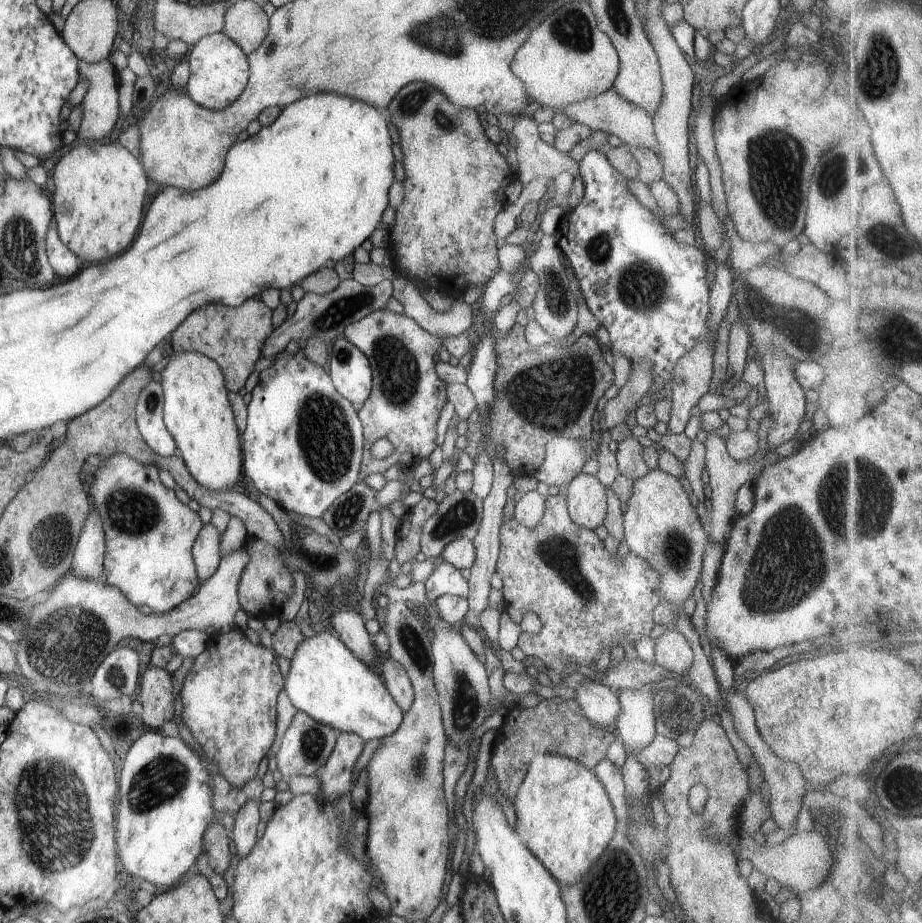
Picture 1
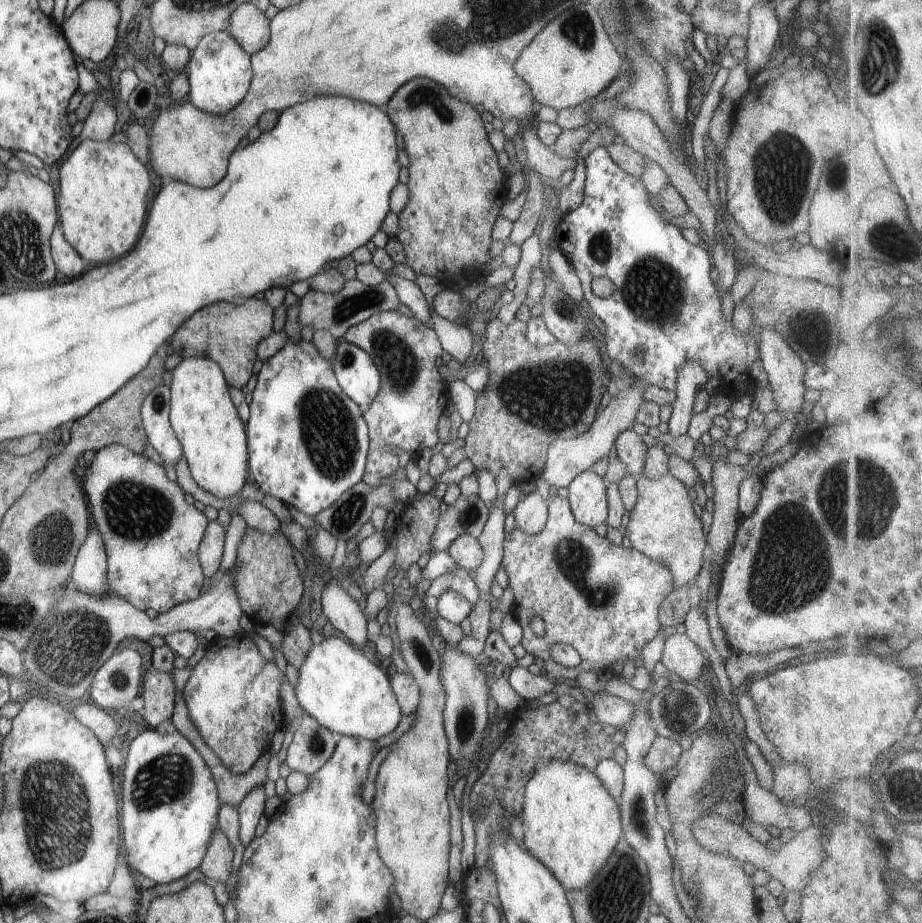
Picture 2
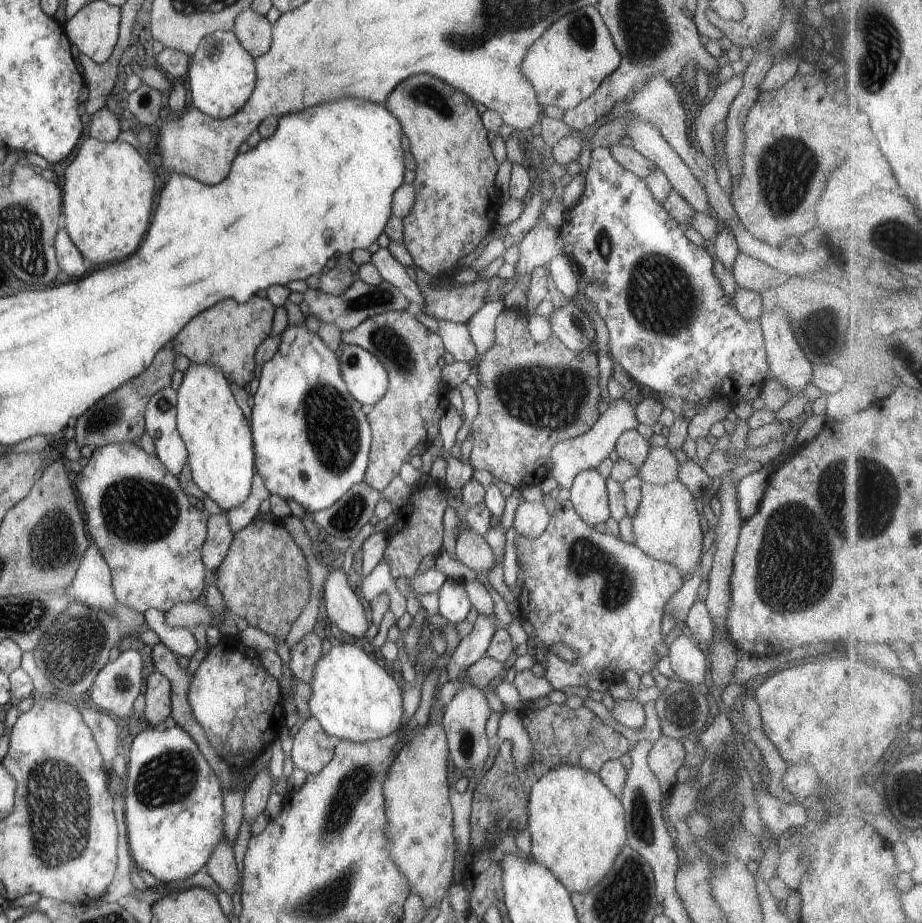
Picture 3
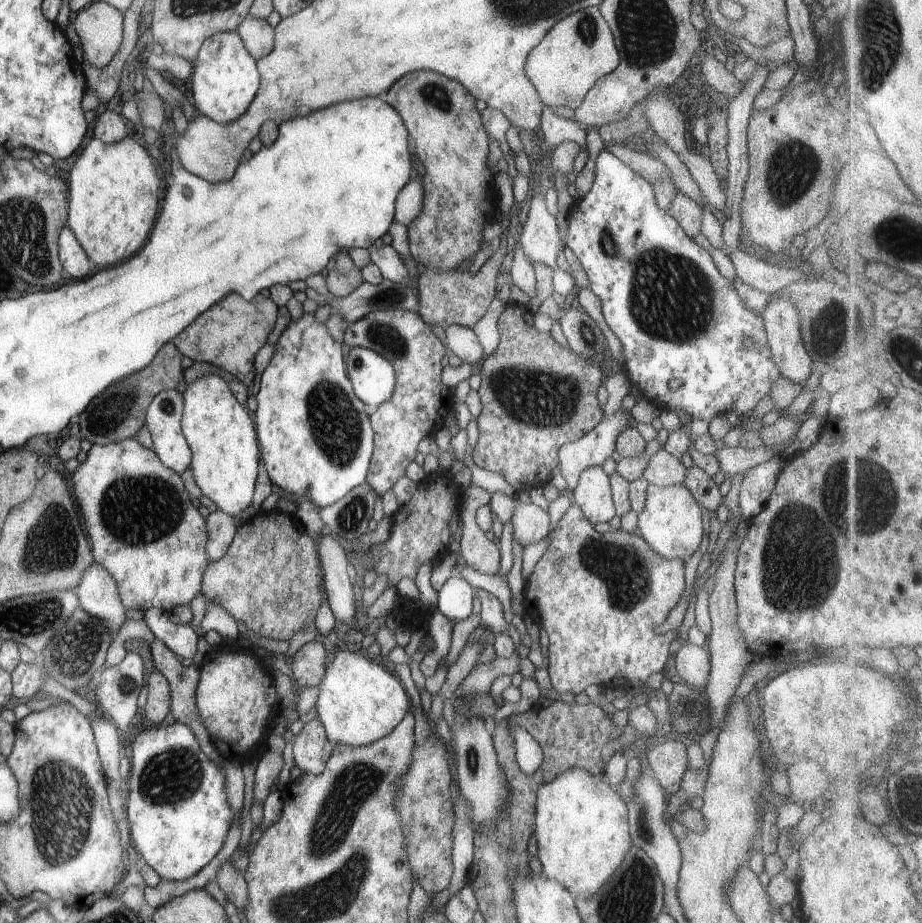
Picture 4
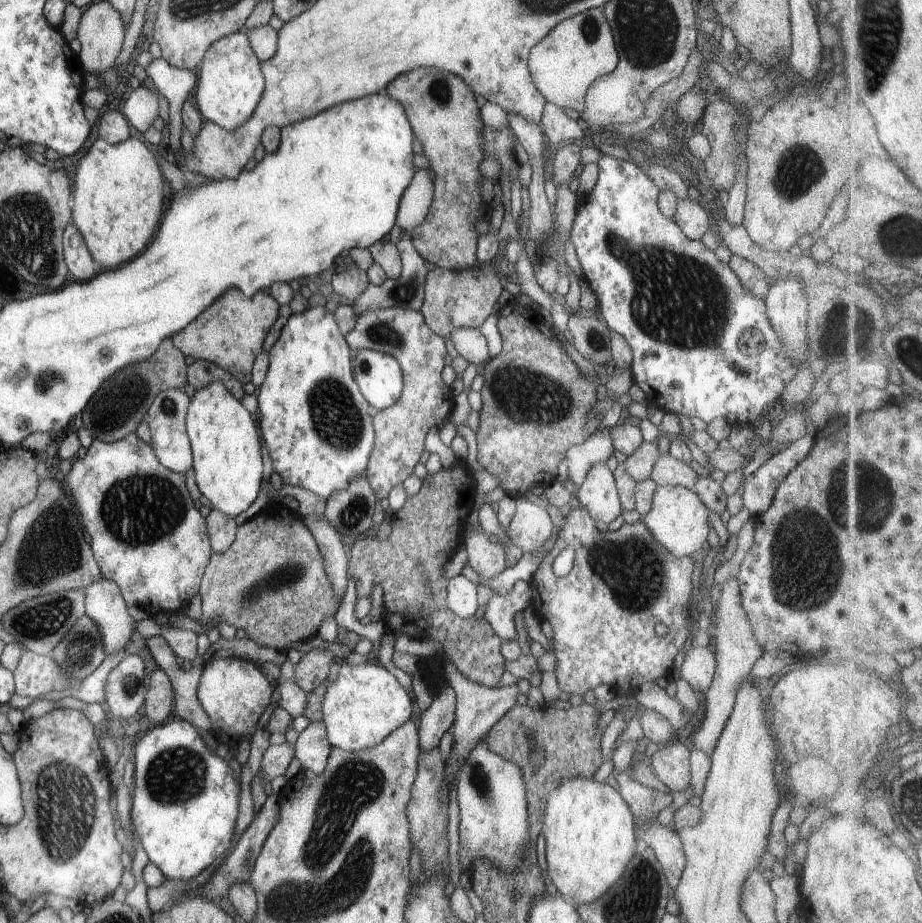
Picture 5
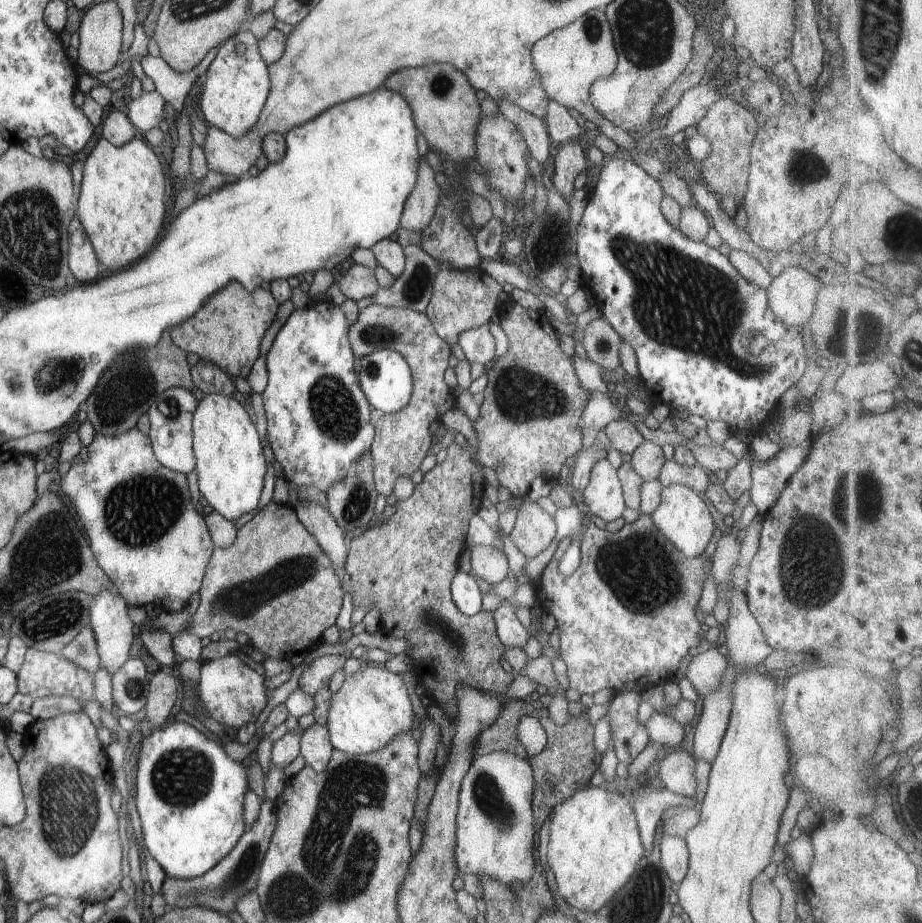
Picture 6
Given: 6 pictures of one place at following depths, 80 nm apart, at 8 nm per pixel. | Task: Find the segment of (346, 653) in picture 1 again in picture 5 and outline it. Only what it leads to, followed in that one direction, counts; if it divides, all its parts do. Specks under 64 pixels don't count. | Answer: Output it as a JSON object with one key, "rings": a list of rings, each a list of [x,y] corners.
{"rings":[[[337,660],[340,668],[336,680],[326,687],[322,708],[322,723],[325,725],[327,742],[345,752],[370,749],[380,743],[392,730],[407,722],[411,716],[411,700],[401,684],[384,667],[374,662],[365,662],[357,666],[345,664],[345,660]]]}

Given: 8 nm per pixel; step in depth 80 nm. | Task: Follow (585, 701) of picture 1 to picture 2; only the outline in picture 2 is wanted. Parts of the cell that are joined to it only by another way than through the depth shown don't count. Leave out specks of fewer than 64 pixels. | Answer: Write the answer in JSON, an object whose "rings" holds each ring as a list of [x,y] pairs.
{"rings":[[[601,691],[595,693],[594,700],[588,708],[595,713],[603,725],[623,728],[632,719],[634,706],[629,701]]]}

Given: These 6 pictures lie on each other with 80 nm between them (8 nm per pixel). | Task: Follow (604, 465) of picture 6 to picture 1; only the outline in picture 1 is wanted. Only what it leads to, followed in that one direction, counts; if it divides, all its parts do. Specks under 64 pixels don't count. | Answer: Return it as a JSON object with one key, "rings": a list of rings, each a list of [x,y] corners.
{"rings":[[[579,473],[567,484],[566,507],[571,520],[593,531],[606,513],[605,487],[595,475]]]}

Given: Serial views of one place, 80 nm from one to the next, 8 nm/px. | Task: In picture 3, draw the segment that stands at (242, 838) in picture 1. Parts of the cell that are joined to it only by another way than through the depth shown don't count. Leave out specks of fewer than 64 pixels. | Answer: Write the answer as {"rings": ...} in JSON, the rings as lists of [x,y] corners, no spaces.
{"rings":[[[261,767],[254,775],[248,790],[242,798],[242,817],[250,822],[256,814],[264,809],[266,800],[271,793],[271,776],[267,767]]]}

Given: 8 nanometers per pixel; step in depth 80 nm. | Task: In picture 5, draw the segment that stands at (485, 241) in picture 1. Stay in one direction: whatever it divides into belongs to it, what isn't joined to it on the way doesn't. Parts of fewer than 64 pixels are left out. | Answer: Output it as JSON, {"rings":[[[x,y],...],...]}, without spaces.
{"rings":[[[419,67],[392,78],[383,88],[383,92],[397,101],[406,112],[411,130],[420,142],[422,153],[429,161],[431,170],[435,173],[435,178],[432,179],[433,192],[429,210],[423,222],[409,231],[414,249],[431,268],[458,271],[474,267],[477,264],[476,242],[479,235],[475,233],[473,223],[477,219],[479,205],[483,202],[479,195],[479,185],[483,177],[479,174],[477,166],[483,160],[482,128],[484,124],[472,90],[462,81],[461,77],[449,71],[433,67]]]}

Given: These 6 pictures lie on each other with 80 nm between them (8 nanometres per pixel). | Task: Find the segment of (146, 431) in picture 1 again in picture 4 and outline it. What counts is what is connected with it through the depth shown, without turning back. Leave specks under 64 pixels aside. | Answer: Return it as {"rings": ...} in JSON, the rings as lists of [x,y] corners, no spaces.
{"rings":[[[173,388],[160,390],[153,396],[149,406],[146,408],[144,424],[150,432],[153,450],[159,457],[161,464],[175,472],[181,474],[187,466],[190,466],[191,451],[187,441],[181,432],[180,420],[182,417],[183,397]]]}

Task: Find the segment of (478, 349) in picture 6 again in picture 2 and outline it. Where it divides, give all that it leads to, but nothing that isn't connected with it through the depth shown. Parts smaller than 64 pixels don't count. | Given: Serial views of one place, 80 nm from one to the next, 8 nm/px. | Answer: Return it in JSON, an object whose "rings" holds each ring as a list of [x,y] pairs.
{"rings":[[[433,311],[430,312],[429,318],[431,323],[426,325],[435,330],[443,350],[456,361],[465,362],[471,352],[472,343],[471,333],[466,324],[454,325],[451,322],[442,321],[440,316]]]}

